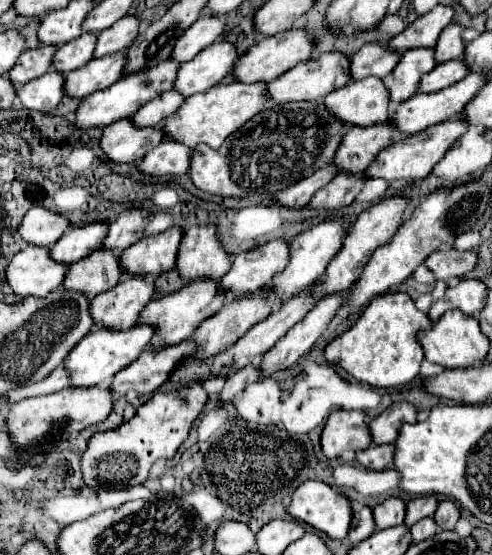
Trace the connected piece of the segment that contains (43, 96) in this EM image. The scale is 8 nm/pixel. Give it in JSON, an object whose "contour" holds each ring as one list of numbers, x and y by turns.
{"contour":[[55,69,47,71,43,77,29,81,17,89,17,97,25,109,51,113,63,99,63,75,55,73]]}

